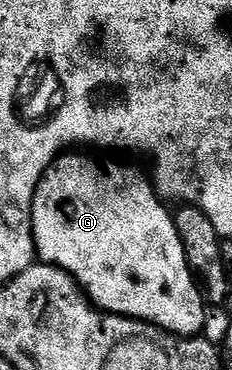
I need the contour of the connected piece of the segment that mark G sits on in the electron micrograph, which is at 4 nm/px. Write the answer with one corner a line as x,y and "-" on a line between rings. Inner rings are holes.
65,151
52,162
42,175
42,179
36,188
36,194
32,200
32,211
30,214
30,241
34,246
41,262
45,265
53,265
62,271
69,273
84,291
84,296
104,313
113,313
119,317
133,317
139,321
148,321
151,325
157,325
168,333
175,333
177,337
194,337
201,332
203,327
203,313
206,302
200,296
200,289
192,278
190,267
186,263
186,255
182,247
182,239
178,239
176,230
176,218
170,212
169,206
165,204
156,186
152,184
147,176
144,177
132,165
119,165
116,161
95,161
92,157
83,157
80,151

